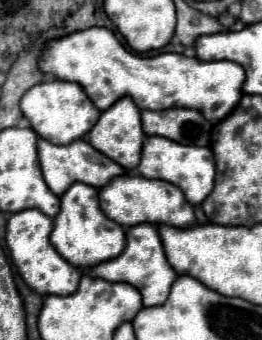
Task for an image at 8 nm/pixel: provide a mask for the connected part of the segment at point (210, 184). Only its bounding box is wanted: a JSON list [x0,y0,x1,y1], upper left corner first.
[138,136,216,206]

